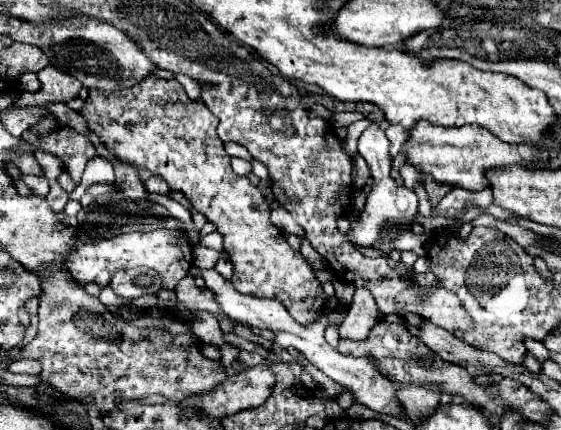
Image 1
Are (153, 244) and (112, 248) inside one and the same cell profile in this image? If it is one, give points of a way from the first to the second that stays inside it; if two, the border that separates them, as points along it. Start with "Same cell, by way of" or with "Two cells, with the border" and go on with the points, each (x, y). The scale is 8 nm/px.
Same cell, by way of (133, 244)

